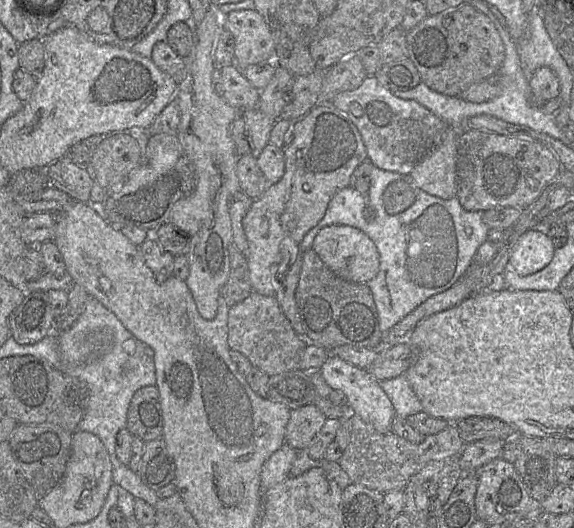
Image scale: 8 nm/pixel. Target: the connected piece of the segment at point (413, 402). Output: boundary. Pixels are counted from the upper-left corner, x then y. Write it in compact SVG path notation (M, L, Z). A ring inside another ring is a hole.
M405 375L379 382L390 399L397 416L407 418L423 411L422 404Z

